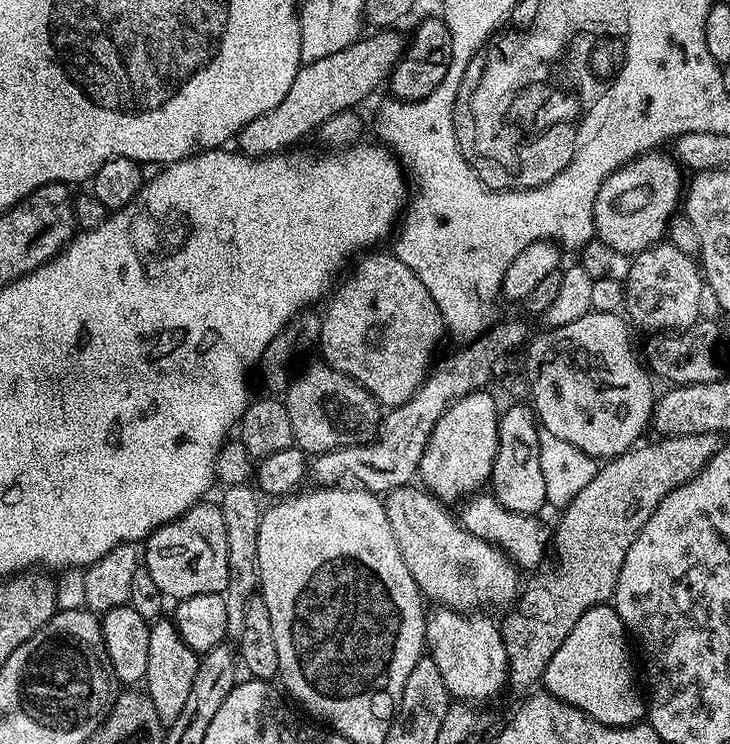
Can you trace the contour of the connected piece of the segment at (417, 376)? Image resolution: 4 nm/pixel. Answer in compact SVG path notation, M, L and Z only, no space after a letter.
M380 250L369 251L355 261L357 272L349 271L348 281L340 289L335 289L336 297L334 292L327 301L328 309L323 309L320 318L318 349L330 367L346 374L351 380L359 380L377 402L391 410L402 406L420 391L434 360L432 351L440 335L445 335L446 325L434 298L430 298L430 290L422 286L422 278L418 278L418 274L414 274L414 270L410 270L395 254L388 253L387 256L376 251Z

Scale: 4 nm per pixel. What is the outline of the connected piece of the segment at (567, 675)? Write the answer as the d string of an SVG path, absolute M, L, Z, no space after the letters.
M611 603L586 610L586 614L574 622L574 630L566 634L562 646L554 650L554 658L550 658L544 671L543 687L549 696L582 710L590 718L611 728L628 728L631 724L641 723L646 716L646 696L643 691L640 693L640 684L636 681L636 668L632 665L628 640L630 644L630 633Z

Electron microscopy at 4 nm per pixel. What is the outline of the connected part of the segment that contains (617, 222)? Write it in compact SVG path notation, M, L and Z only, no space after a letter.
M649 150L633 157L617 172L610 173L594 202L596 236L614 250L635 254L665 239L666 229L682 204L682 168L664 150Z

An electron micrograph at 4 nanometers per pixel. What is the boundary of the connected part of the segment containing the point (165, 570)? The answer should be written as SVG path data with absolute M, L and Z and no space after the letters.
M201 502L177 520L155 528L142 548L142 567L154 578L165 598L179 602L198 594L223 593L227 586L226 525L215 503Z

